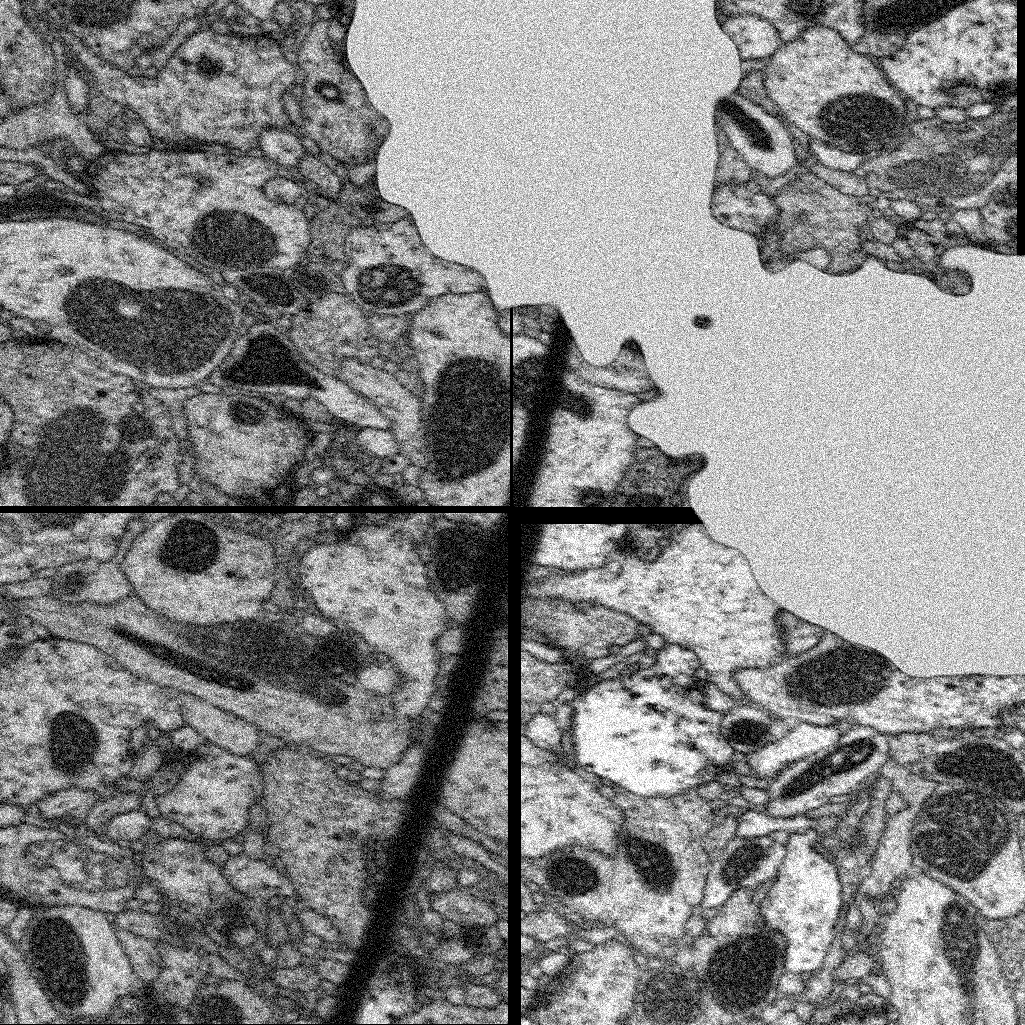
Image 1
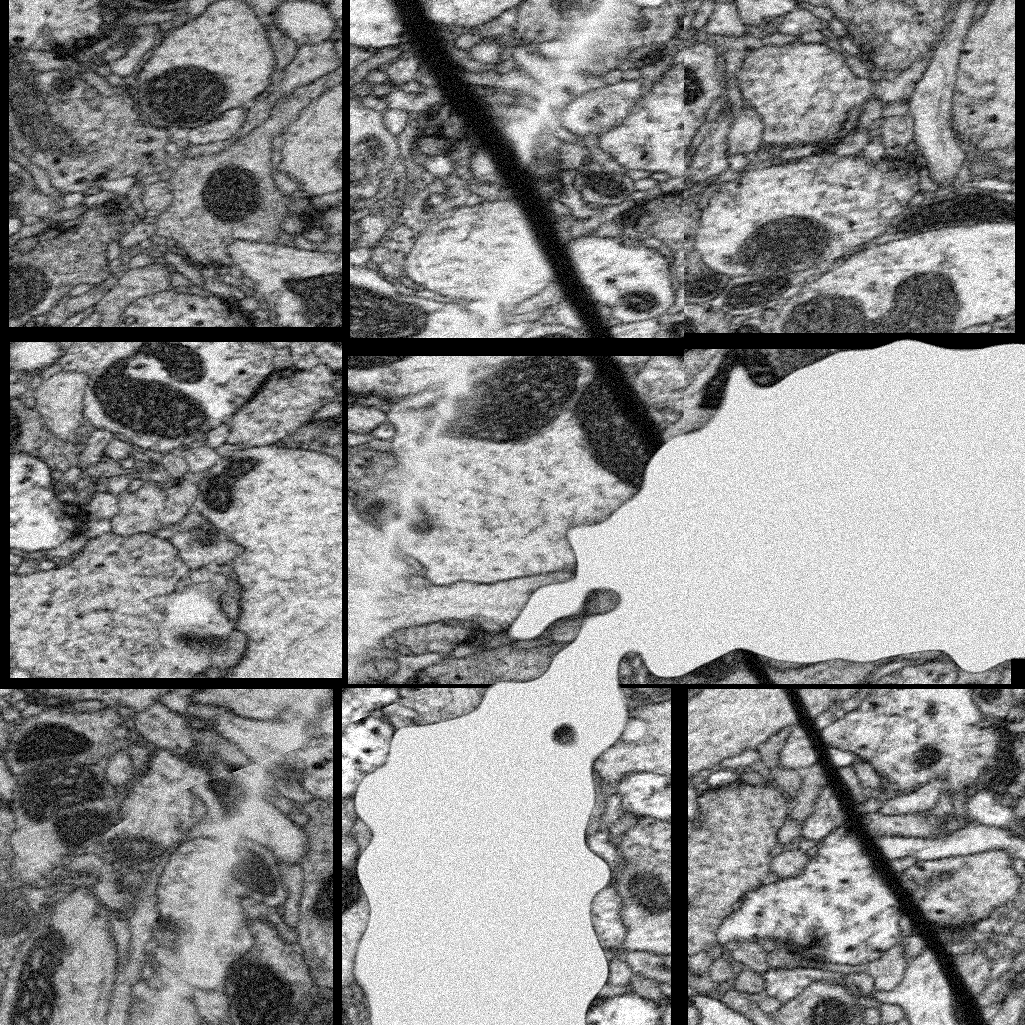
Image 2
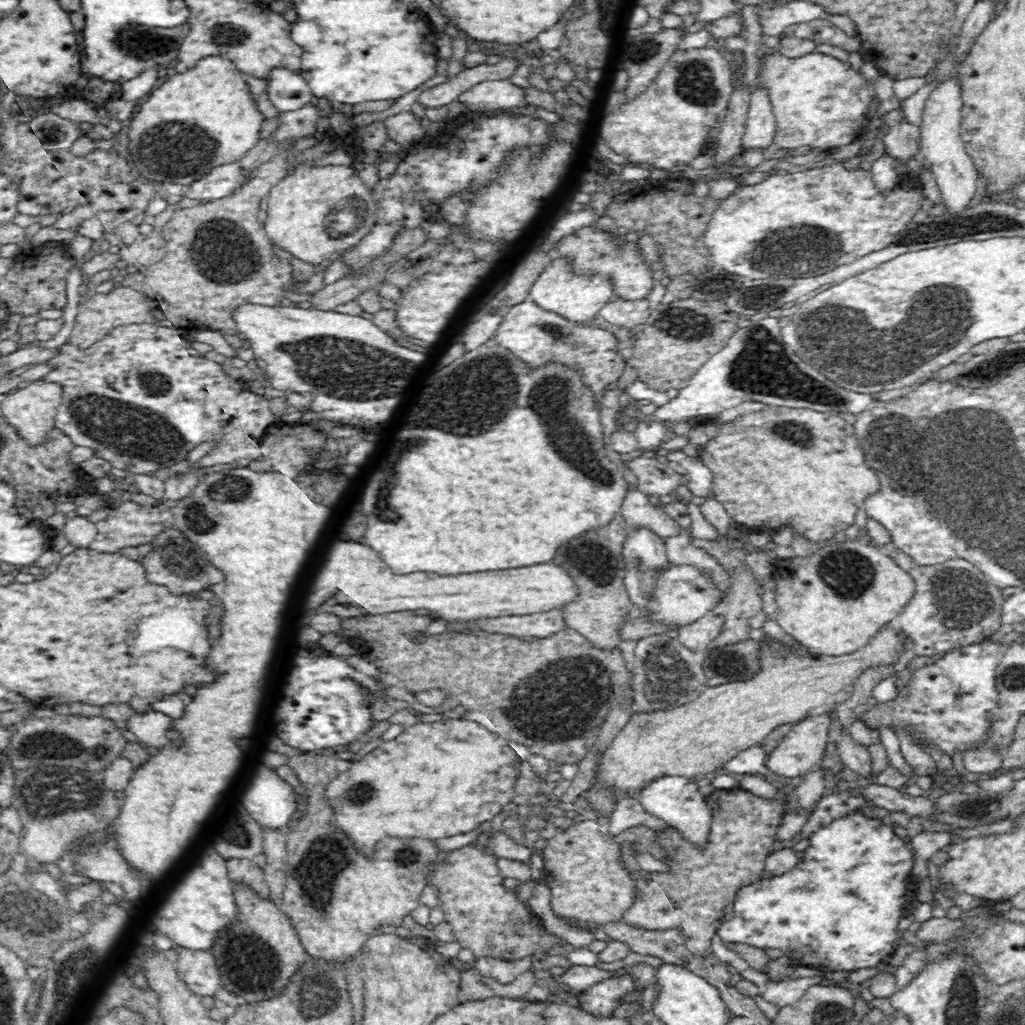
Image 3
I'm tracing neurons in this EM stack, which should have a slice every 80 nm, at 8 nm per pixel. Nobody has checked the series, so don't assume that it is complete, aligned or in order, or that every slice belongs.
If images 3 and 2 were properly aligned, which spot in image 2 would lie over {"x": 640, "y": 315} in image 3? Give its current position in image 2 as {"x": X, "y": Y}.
{"x": 645, "y": 328}

